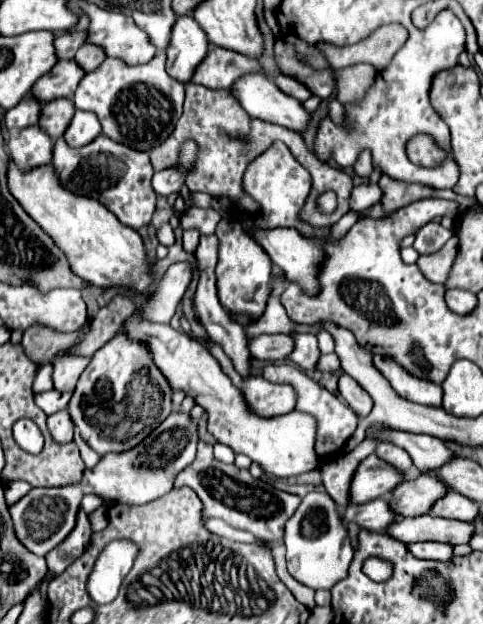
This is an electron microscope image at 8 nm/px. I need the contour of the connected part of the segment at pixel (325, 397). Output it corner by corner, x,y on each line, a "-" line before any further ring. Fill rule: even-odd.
281,363
281,365
267,365
263,369
263,379
271,381
271,383
289,383
295,389
297,395
297,405
295,411
303,411
309,413
311,417
317,419
317,439
315,439
315,451
317,457
321,461
331,461
339,455
339,451
343,449
343,445
349,441
349,437
353,435
355,427
357,427
357,415
345,407
335,395
331,395
325,387
321,387
319,383
315,383
313,379
309,379
307,375
303,375
297,367

